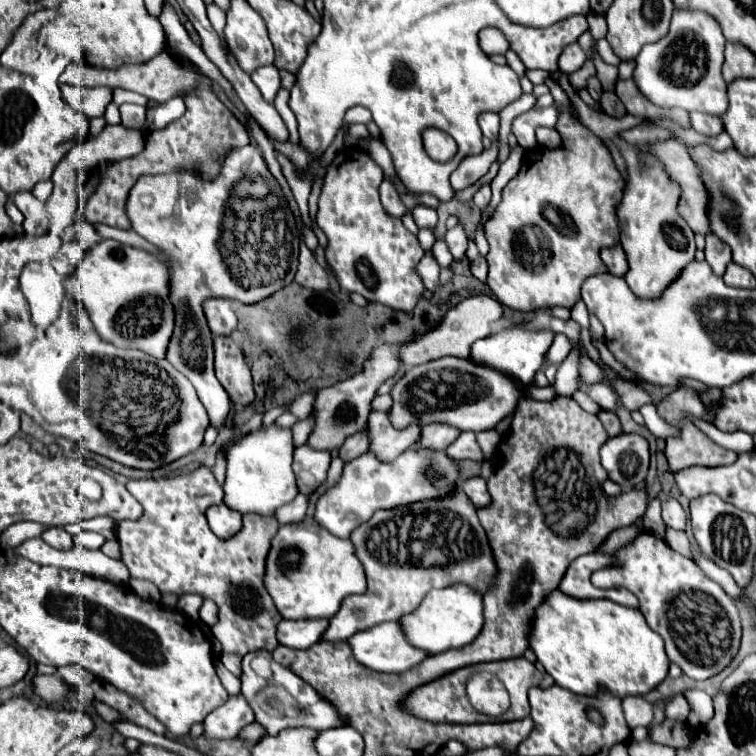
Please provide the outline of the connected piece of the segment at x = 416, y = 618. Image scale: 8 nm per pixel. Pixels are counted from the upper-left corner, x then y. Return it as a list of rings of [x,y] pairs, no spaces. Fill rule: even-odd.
[[[461,583],[445,589],[431,589],[413,613],[399,619],[399,625],[411,645],[415,645],[417,649],[427,649],[429,653],[441,653],[469,645],[479,635],[483,625],[481,595]]]

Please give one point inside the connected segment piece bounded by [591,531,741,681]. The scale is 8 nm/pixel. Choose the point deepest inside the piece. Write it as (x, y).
(698, 621)

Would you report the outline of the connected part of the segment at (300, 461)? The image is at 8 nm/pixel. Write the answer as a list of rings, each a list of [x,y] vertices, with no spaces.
[[[301,445],[295,449],[293,471],[301,493],[313,493],[325,481],[329,461],[331,461],[329,451],[317,451],[307,445]]]

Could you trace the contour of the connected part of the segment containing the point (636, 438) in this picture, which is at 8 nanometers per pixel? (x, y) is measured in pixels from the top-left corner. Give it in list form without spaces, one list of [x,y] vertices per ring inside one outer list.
[[[621,433],[609,437],[601,447],[601,465],[607,469],[609,479],[619,483],[625,489],[633,489],[637,483],[645,481],[649,469],[649,443],[643,435],[637,433]]]

